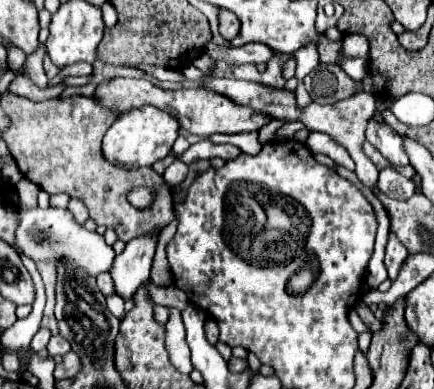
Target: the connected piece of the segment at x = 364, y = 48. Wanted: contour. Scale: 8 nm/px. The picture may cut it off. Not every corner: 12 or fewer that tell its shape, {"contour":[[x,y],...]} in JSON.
{"contour":[[345,34],[341,56],[367,58],[369,42],[361,34]]}

